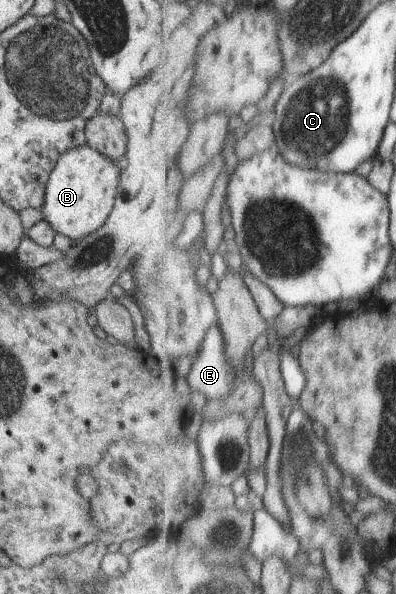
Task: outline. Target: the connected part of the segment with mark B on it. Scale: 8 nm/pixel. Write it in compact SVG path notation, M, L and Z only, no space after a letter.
M84 144L67 150L54 163L54 168L50 171L45 184L43 205L40 208L43 214L42 220L48 222L55 233L66 235L73 242L79 241L102 226L113 210L119 176L120 168L114 164L114 161L91 146Z

